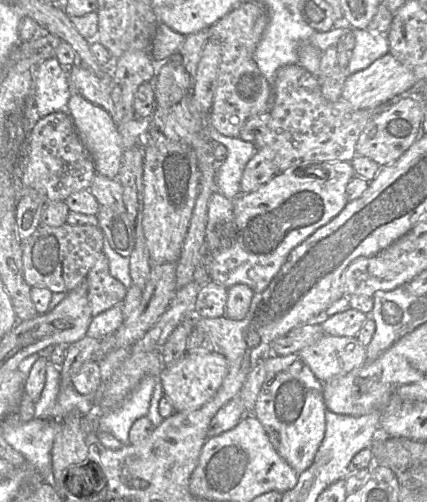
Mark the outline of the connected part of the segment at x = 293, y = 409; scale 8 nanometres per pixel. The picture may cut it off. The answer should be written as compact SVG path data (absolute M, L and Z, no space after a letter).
M298 354L268 355L262 362L266 371L253 414L262 424L277 453L298 473L314 461L326 429L324 383L318 380Z

